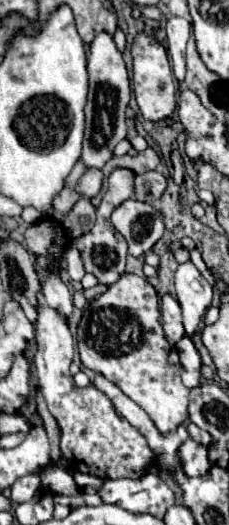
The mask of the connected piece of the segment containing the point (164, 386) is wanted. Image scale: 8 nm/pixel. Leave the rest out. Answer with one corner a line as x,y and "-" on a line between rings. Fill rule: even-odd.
123,273
117,283
85,307
77,327
77,347
85,367
115,383
153,419
159,431
167,433
187,419
189,389
181,383
179,353
165,339
159,319
159,295
153,285
145,277
-
117,311
127,311
133,317
113,317

